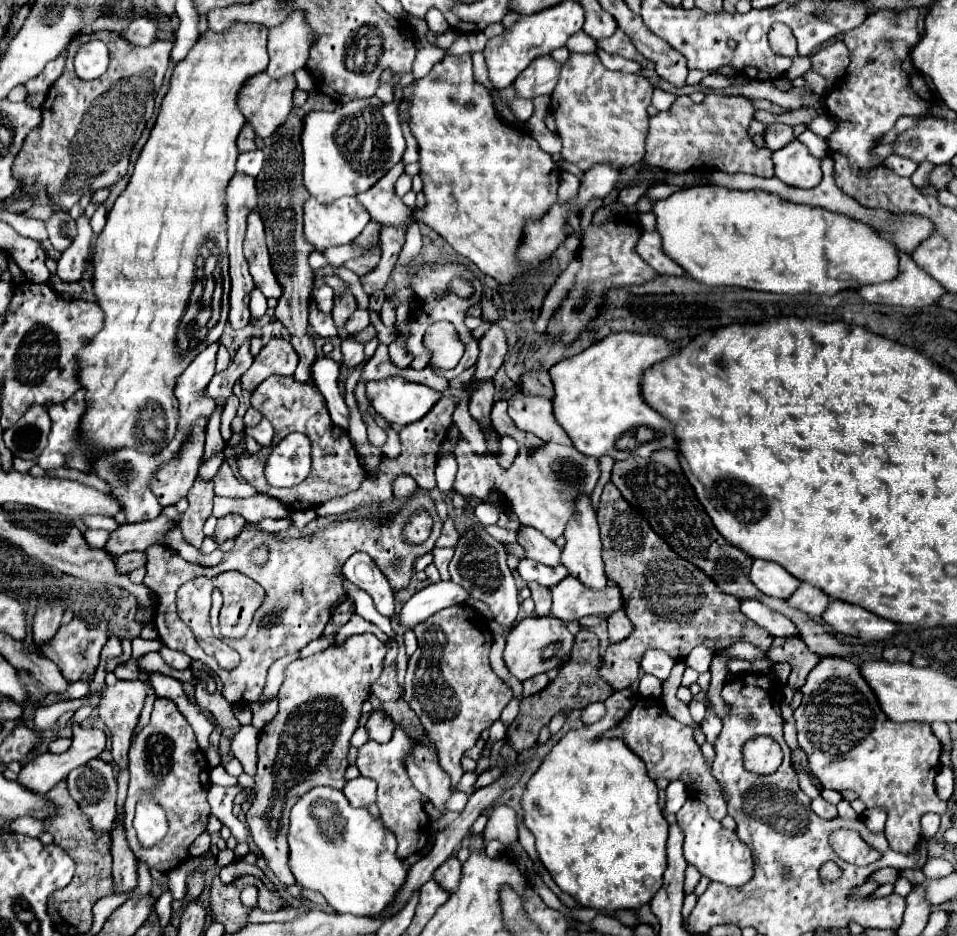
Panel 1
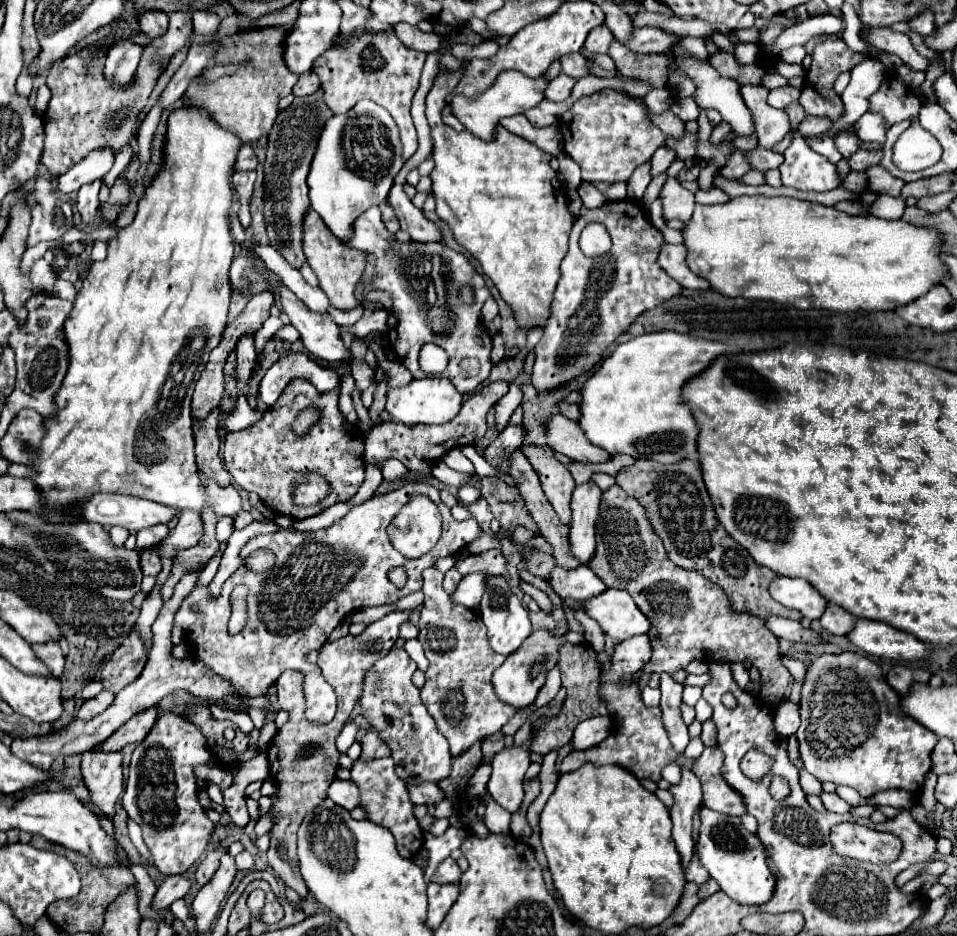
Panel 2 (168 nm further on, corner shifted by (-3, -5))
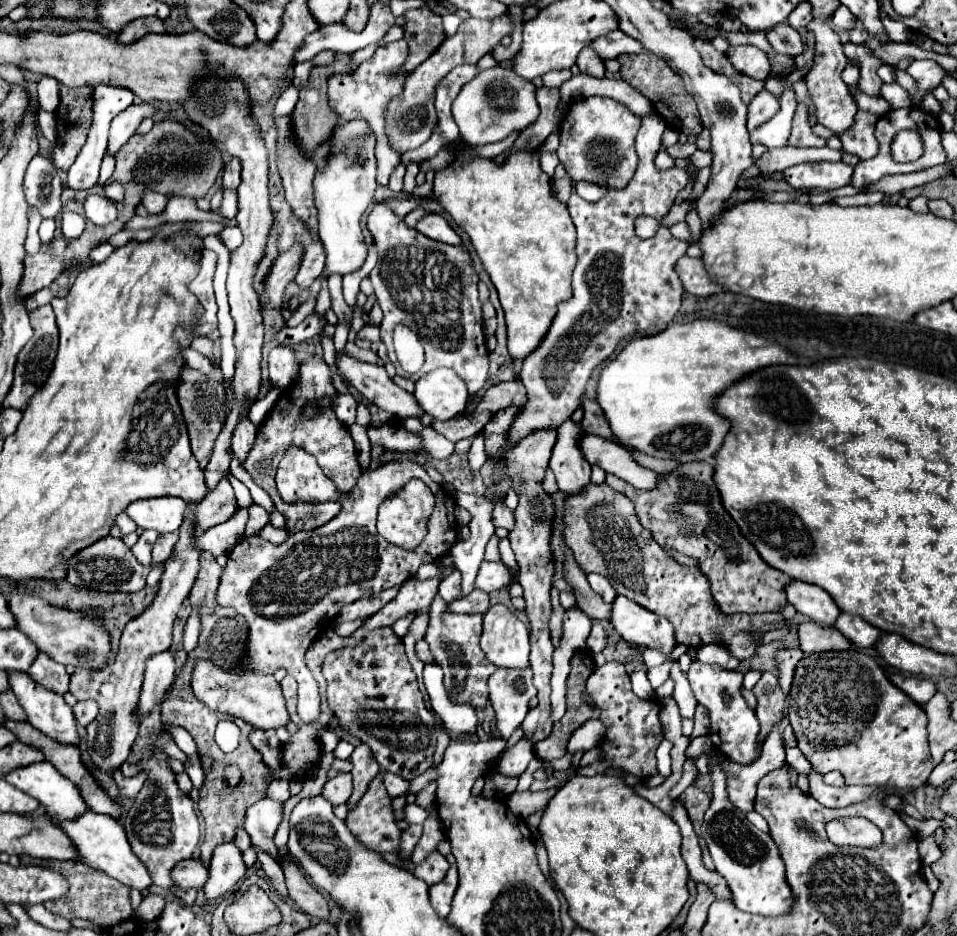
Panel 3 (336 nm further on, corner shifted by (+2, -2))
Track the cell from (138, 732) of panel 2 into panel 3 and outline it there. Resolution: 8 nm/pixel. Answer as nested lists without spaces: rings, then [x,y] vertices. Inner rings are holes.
[[[162,651],[158,655],[152,655],[146,659],[146,671],[144,671],[144,687],[140,693],[138,713],[136,719],[140,721],[154,705],[158,705],[164,699],[164,693],[174,683],[174,651]]]

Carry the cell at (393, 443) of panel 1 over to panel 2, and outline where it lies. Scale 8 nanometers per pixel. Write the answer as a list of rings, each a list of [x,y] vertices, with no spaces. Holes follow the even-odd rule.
[[[385,374],[381,376],[377,388],[375,388],[375,394],[373,394],[373,404],[369,408],[369,418],[373,422],[381,422],[381,414],[385,410],[385,394],[387,394],[387,384],[385,384]]]

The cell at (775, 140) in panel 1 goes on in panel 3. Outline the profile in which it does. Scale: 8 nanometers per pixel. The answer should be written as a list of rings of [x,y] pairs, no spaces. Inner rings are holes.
[[[762,89],[748,105],[748,131],[754,131],[758,125],[762,125],[770,117],[774,117],[778,113],[778,109],[780,109],[778,99],[770,91]]]

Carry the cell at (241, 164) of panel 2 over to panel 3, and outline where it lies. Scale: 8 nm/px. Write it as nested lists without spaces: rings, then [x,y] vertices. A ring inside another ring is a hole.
[[[232,157],[224,167],[222,187],[224,189],[238,189],[238,185],[240,185],[240,161],[236,157]]]

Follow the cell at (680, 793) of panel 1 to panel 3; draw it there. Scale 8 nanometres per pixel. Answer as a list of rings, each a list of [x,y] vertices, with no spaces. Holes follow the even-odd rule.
[[[664,739],[656,751],[656,757],[658,757],[658,773],[662,777],[668,777],[670,775],[670,749],[672,749],[672,743],[668,739]]]

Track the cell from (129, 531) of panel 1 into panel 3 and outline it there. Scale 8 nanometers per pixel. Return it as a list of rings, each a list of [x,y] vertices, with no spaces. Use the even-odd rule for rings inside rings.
[[[224,477],[200,503],[188,503],[186,513],[194,517],[194,527],[198,533],[228,521],[238,511],[234,489],[230,481]]]

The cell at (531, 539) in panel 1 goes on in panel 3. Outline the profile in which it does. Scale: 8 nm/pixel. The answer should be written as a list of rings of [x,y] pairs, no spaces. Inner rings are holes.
[[[498,503],[498,507],[494,507],[494,525],[496,527],[506,527],[508,531],[514,527],[512,511],[506,505],[502,505],[502,503]]]

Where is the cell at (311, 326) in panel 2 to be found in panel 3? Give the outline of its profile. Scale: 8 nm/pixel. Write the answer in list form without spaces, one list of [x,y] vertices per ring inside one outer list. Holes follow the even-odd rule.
[[[348,353],[336,359],[338,371],[348,379],[348,383],[368,397],[370,403],[378,405],[380,409],[392,413],[396,419],[408,417],[422,417],[424,411],[418,407],[418,401],[412,393],[400,389],[386,373],[384,367],[372,363],[354,361]]]

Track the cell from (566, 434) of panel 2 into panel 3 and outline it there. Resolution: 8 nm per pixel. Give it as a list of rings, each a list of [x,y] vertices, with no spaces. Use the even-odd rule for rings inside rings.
[[[584,435],[580,439],[580,449],[586,455],[590,465],[598,463],[598,467],[602,467],[606,473],[612,473],[612,475],[624,479],[626,483],[634,485],[636,489],[652,491],[664,479],[662,473],[656,473],[656,471],[646,469],[640,463],[636,463],[632,453],[628,449],[624,449],[622,445],[602,439],[598,435]]]

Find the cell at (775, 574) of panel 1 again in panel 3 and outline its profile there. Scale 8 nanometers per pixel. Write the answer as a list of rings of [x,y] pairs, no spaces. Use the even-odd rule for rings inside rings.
[[[792,581],[786,585],[786,597],[796,607],[796,611],[810,617],[818,625],[834,625],[838,613],[842,613],[834,599],[818,585]]]

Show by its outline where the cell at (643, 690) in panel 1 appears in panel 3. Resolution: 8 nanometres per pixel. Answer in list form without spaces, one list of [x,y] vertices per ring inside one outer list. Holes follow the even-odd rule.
[[[670,661],[662,663],[660,667],[654,667],[654,669],[648,669],[648,679],[652,683],[652,687],[660,687],[666,679],[668,679],[668,671],[670,671]]]

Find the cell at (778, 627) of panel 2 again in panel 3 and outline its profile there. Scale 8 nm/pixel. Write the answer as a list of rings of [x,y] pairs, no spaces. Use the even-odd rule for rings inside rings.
[[[812,621],[798,625],[798,637],[800,637],[800,649],[806,655],[822,651],[846,651],[852,647],[850,639],[842,637],[836,627],[822,627]]]

